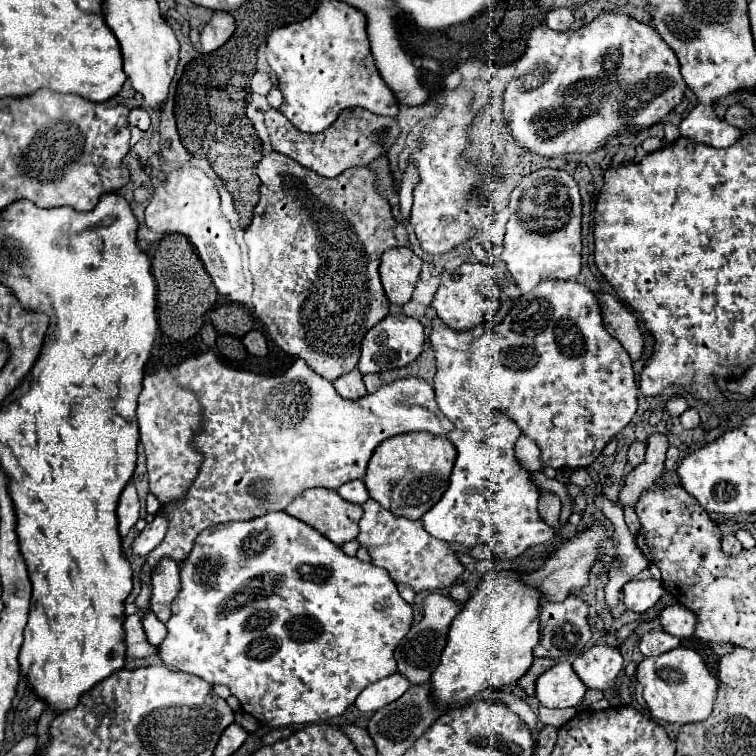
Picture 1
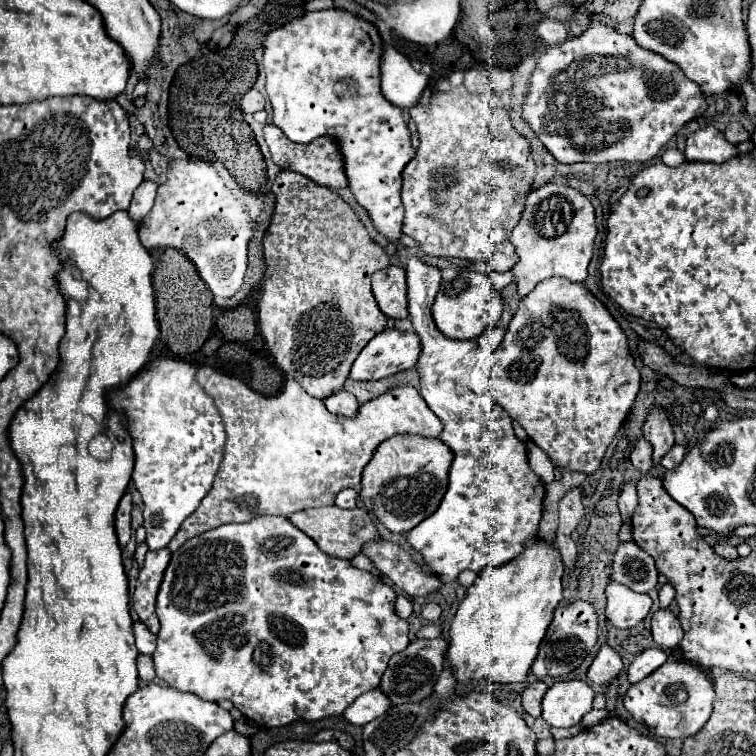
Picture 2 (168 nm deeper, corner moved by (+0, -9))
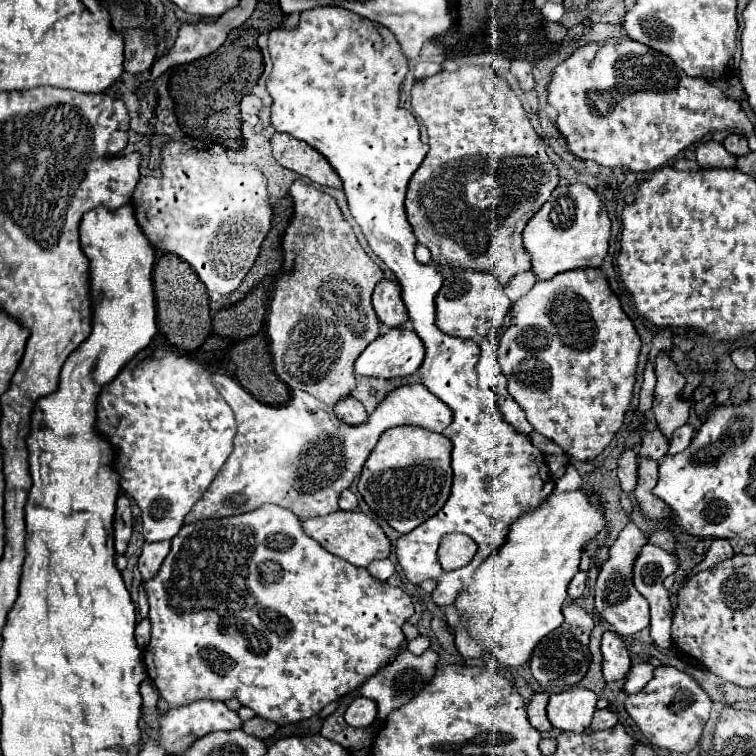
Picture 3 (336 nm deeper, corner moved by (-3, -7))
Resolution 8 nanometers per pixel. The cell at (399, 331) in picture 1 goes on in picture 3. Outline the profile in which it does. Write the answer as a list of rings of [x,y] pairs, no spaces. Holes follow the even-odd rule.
[[[393,328],[373,340],[355,362],[355,374],[401,378],[413,374],[425,358],[425,346],[413,330]]]

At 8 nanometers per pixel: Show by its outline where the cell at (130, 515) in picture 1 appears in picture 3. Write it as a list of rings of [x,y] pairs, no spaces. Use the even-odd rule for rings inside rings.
[[[125,494],[117,498],[117,510],[115,510],[115,520],[113,520],[113,530],[115,530],[115,552],[123,554],[127,548],[127,542],[132,536],[132,510],[129,500]]]

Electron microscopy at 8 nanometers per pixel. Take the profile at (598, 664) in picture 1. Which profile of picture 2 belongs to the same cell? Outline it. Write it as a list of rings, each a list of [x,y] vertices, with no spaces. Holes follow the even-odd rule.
[[[604,644],[596,654],[594,662],[590,664],[586,676],[588,676],[588,682],[592,684],[608,684],[620,672],[622,672],[622,658],[608,644]]]

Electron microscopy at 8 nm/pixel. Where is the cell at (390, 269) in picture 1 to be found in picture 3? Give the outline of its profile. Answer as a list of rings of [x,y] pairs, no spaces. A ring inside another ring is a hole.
[[[381,280],[373,292],[373,308],[381,324],[389,328],[399,328],[403,322],[409,320],[407,308],[401,300],[401,288],[397,282]]]

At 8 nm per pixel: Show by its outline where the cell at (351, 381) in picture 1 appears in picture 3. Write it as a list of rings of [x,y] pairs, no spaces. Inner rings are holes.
[[[353,396],[343,398],[341,402],[337,402],[333,406],[333,410],[335,410],[337,418],[341,422],[349,424],[349,426],[359,426],[359,424],[365,424],[367,422],[367,412],[365,412],[363,404],[357,398],[353,398]]]

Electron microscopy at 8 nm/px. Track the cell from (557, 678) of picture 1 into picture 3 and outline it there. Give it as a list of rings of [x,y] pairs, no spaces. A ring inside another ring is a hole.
[[[575,686],[567,692],[551,694],[547,716],[557,730],[581,734],[591,724],[595,704],[597,704],[597,696],[591,690]]]

